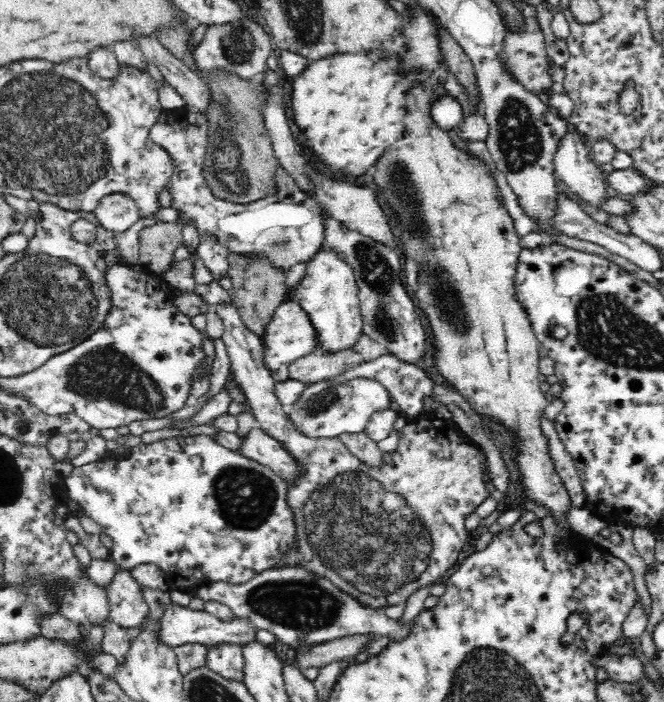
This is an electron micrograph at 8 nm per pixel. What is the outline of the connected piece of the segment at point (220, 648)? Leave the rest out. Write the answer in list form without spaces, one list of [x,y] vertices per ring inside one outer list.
[[[212,644],[206,648],[205,666],[224,678],[242,681],[243,652],[238,644]]]

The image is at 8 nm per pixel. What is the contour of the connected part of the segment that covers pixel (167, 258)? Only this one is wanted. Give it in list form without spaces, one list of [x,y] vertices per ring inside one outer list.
[[[157,222],[144,226],[138,234],[140,259],[138,267],[154,274],[160,274],[173,263],[178,246],[184,246],[182,227],[175,222]]]

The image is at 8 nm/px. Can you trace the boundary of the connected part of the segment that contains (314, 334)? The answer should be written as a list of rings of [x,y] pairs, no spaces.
[[[293,300],[284,302],[274,313],[272,322],[268,324],[265,336],[265,355],[272,377],[276,382],[286,382],[289,379],[288,366],[301,356],[315,353],[323,348],[321,346],[317,328],[310,315],[302,309],[300,304]]]

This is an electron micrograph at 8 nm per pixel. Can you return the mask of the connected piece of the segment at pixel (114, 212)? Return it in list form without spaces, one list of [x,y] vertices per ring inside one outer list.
[[[110,192],[102,196],[93,213],[98,221],[114,233],[123,233],[141,218],[137,202],[127,192]]]

